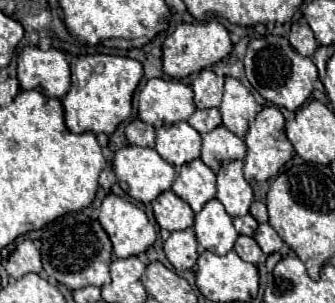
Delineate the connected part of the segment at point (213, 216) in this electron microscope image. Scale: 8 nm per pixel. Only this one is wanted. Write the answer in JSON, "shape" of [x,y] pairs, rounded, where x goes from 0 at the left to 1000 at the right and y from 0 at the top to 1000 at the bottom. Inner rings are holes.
{"shape":[[[630,657],[582,710],[576,762],[582,762],[588,802],[642,842],[684,835],[701,809],[701,789],[713,782],[690,716],[678,710],[672,683],[648,657]]]}

